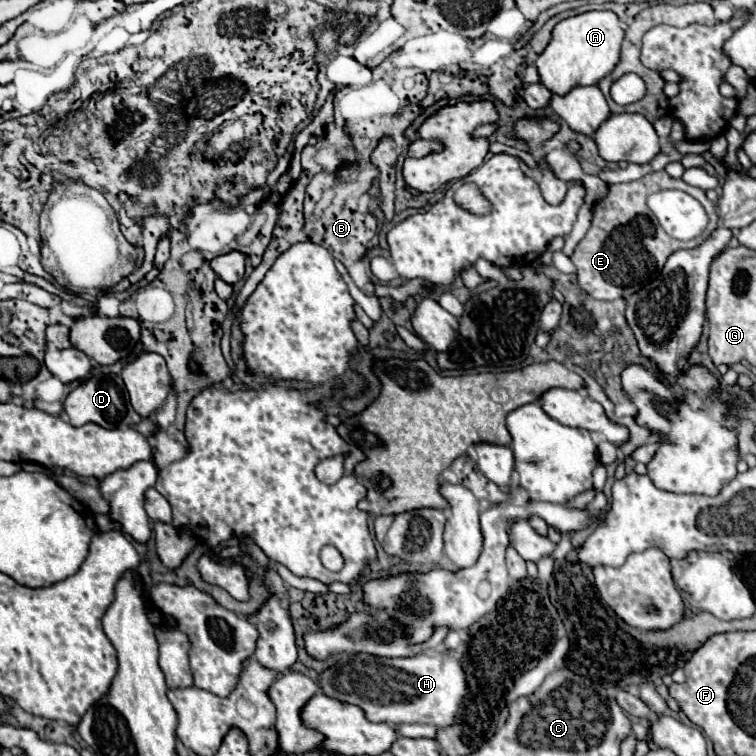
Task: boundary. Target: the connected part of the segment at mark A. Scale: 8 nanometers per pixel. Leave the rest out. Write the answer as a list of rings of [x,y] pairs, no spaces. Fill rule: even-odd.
[[[586,11],[568,19],[562,19],[554,31],[548,47],[536,59],[540,71],[540,83],[552,93],[568,93],[576,85],[598,85],[614,65],[618,63],[624,29],[616,13],[612,11]]]

